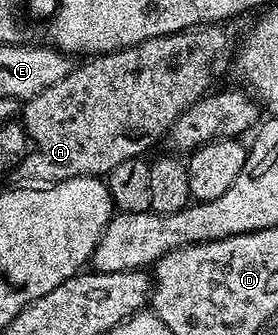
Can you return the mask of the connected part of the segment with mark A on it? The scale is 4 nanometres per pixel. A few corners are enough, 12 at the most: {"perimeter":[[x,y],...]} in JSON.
{"perimeter":[[224,23],[77,64],[23,102],[41,182],[144,157],[234,53]]}

